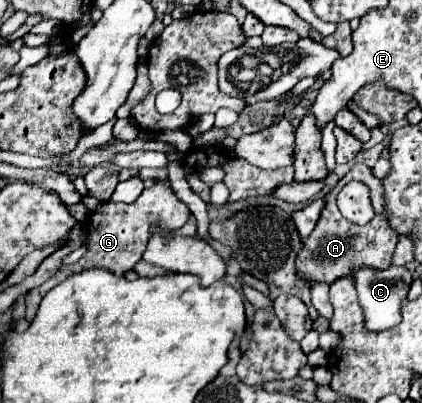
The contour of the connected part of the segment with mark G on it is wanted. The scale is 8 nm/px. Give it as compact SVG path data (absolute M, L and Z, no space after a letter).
M162 180L154 182L154 186L144 188L144 192L138 196L136 202L132 204L116 204L116 202L102 202L98 206L98 210L94 210L88 218L88 232L86 232L86 246L88 252L72 266L62 266L48 282L44 282L42 286L30 290L26 294L26 320L32 322L36 316L36 310L40 306L40 300L60 282L64 282L68 276L78 274L86 268L106 268L110 270L114 276L124 276L124 272L132 270L134 264L142 258L148 238L150 238L150 224L160 224L166 230L174 230L186 224L186 220L190 218L190 208L186 202L182 202L176 192L164 184Z

